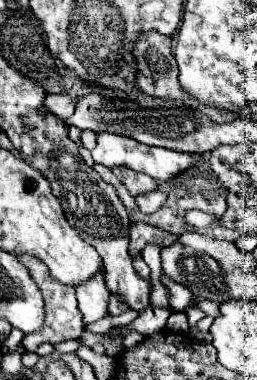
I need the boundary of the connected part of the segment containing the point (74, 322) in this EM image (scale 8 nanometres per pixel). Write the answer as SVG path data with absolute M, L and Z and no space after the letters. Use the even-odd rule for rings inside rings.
M18 256L20 264L26 266L26 270L30 272L30 276L34 278L34 282L38 282L38 288L42 290L44 302L46 302L46 322L42 326L42 330L38 330L36 334L26 334L24 336L24 346L28 352L34 352L42 342L58 344L68 338L78 338L82 336L82 314L78 314L78 304L76 304L76 296L74 296L74 288L72 286L62 286L58 282L54 282L54 278L50 278L50 274L46 274L46 266L42 266L42 262L38 262L38 258L22 258Z

